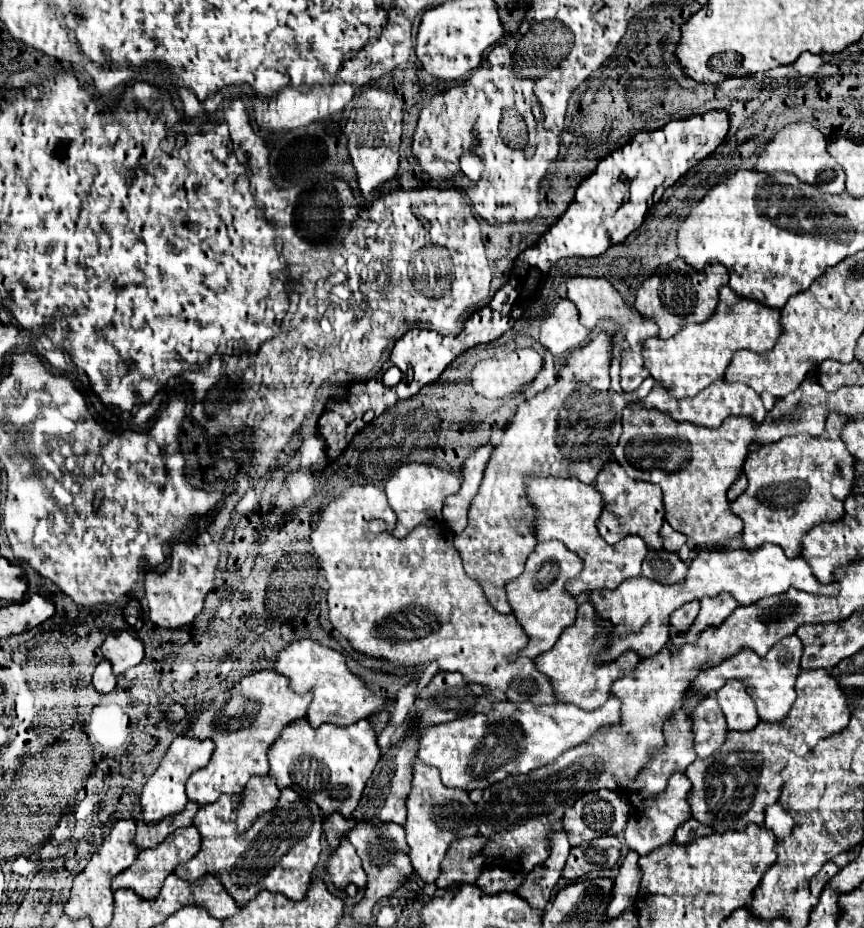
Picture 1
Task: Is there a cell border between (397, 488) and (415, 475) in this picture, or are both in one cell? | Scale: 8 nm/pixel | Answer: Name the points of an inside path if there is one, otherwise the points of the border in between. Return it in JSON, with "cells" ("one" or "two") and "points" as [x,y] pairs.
{"cells":"one","points":[[406,481]]}

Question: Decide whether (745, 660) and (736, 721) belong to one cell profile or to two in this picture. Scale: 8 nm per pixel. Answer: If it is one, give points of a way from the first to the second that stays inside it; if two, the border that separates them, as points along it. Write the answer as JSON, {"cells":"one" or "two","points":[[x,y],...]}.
{"cells":"two","points":[[720,686],[733,678],[743,681],[750,697],[754,698],[761,722]]}

